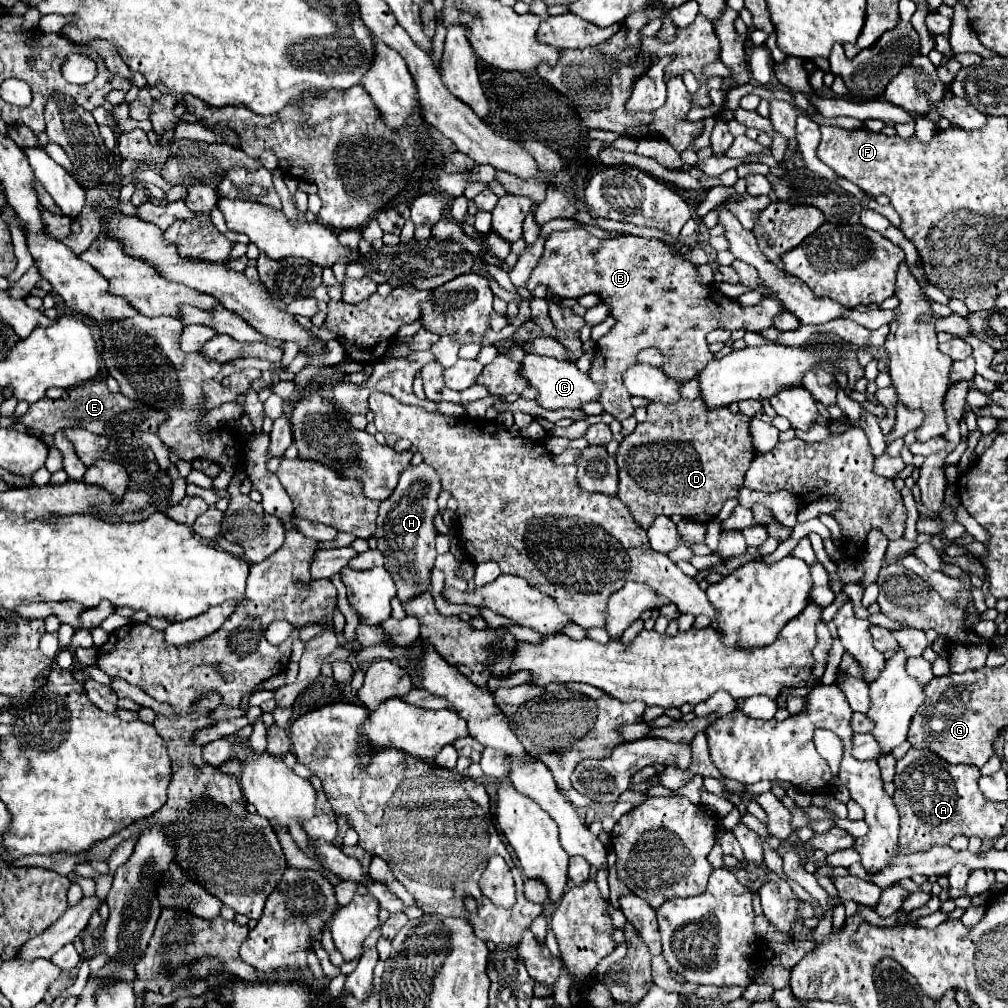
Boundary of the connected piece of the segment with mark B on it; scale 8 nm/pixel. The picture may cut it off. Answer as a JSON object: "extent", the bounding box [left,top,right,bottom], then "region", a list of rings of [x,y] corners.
{"extent":[527,228,783,422],"region":[[[583,228],[567,230],[567,232],[553,232],[547,242],[541,260],[533,268],[529,280],[527,280],[527,290],[535,290],[539,284],[545,284],[553,296],[559,298],[581,298],[587,292],[599,292],[603,302],[611,306],[611,314],[617,318],[617,324],[595,344],[595,360],[591,364],[591,380],[595,384],[603,386],[603,392],[599,394],[597,402],[605,412],[609,412],[615,420],[623,422],[625,418],[633,416],[633,406],[631,406],[631,396],[625,392],[625,386],[621,384],[623,370],[637,360],[637,352],[653,346],[657,348],[665,360],[663,360],[663,372],[673,374],[677,382],[689,382],[693,380],[701,368],[713,360],[713,352],[707,348],[705,336],[715,330],[715,328],[725,328],[725,330],[751,330],[759,332],[769,326],[773,326],[773,318],[783,310],[781,302],[773,298],[763,298],[759,306],[741,306],[739,302],[731,300],[731,308],[721,308],[723,296],[713,288],[713,286],[699,286],[695,282],[695,266],[675,258],[675,254],[661,242],[661,240],[647,240],[639,236],[621,236],[617,240],[601,240],[591,236]]]}

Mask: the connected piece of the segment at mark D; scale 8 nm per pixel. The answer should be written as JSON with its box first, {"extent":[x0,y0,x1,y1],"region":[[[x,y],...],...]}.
{"extent":[617,398,755,528],"region":[[[681,398],[675,404],[651,402],[647,406],[647,420],[637,424],[635,432],[625,436],[619,444],[617,496],[621,496],[621,500],[631,508],[637,524],[641,524],[643,528],[649,528],[659,514],[679,514],[693,522],[711,522],[719,514],[725,500],[737,498],[753,456],[755,450],[749,440],[749,418],[741,412],[733,414],[729,408],[705,410],[705,404],[699,398]]]}

